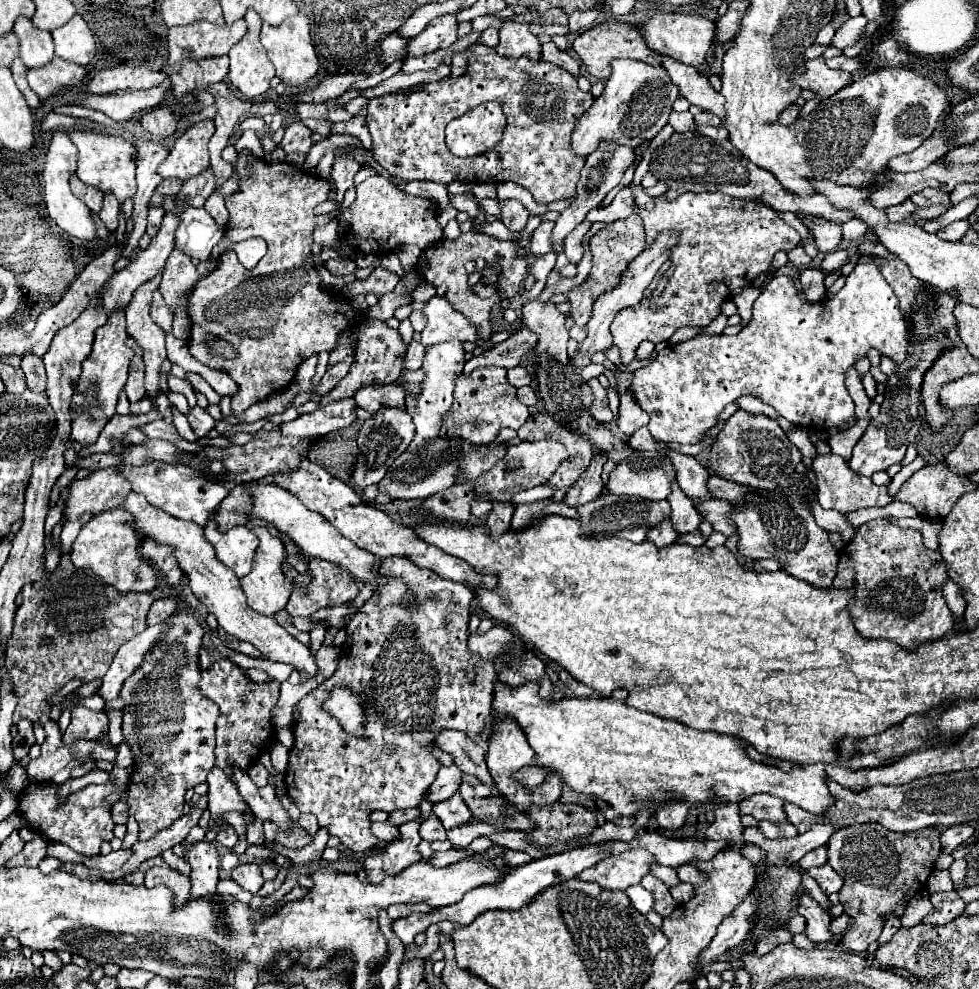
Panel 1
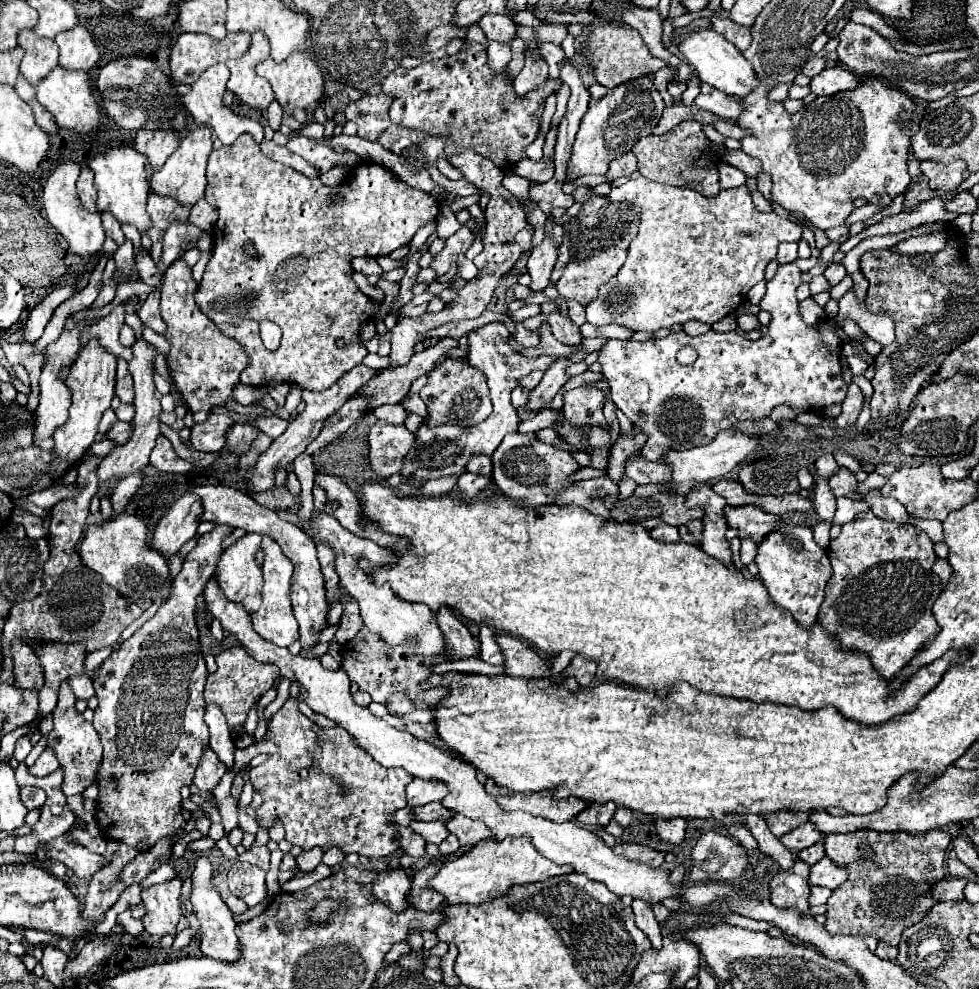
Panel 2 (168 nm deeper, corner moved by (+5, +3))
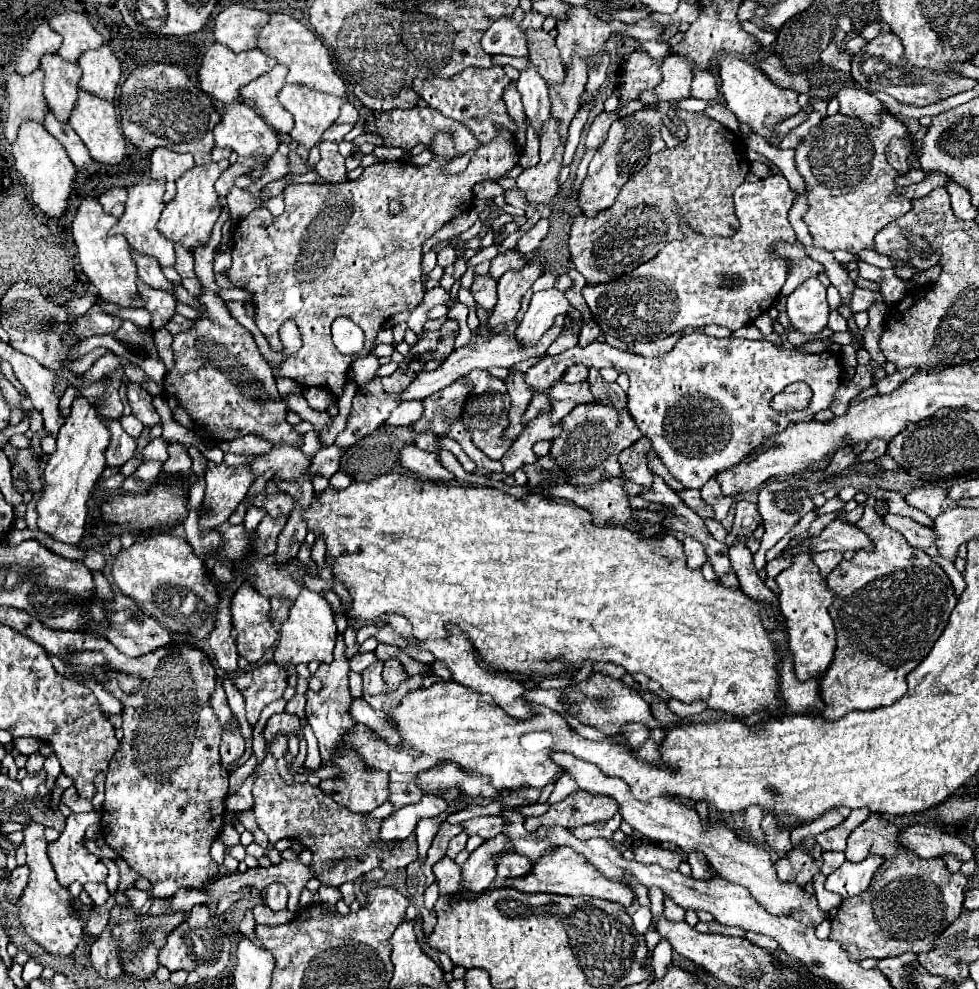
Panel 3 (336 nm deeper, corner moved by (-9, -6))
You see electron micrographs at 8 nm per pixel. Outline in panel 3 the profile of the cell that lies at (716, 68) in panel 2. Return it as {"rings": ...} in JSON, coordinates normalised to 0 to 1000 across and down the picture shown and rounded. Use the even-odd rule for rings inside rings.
{"rings":[[[736,56],[734,70],[736,70],[736,94],[741,98],[741,106],[753,116],[753,120],[757,124],[763,124],[769,134],[781,139],[783,145],[796,149],[798,139],[794,137],[792,128],[800,120],[816,114],[816,110],[818,110],[818,106],[814,104],[816,94],[810,90],[798,90],[781,74],[777,74],[771,66],[759,62],[751,56]]]}

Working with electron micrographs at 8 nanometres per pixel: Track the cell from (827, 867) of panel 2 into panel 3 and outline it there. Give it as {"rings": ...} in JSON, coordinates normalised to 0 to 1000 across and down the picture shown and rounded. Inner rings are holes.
{"rings":[[[888,865],[886,869],[882,869],[877,873],[863,871],[859,877],[853,879],[853,883],[849,883],[845,887],[843,899],[859,905],[861,909],[879,905],[888,897],[894,881],[900,875],[902,875],[902,867],[900,865]]]}

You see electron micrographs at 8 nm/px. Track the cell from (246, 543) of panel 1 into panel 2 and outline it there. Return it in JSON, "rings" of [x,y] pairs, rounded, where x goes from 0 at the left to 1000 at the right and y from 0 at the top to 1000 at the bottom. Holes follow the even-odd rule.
{"rings":[[[252,538],[228,558],[220,576],[222,588],[230,603],[238,609],[246,609],[252,619],[263,617],[267,611],[269,580],[260,564],[267,554],[265,550],[267,540]]]}

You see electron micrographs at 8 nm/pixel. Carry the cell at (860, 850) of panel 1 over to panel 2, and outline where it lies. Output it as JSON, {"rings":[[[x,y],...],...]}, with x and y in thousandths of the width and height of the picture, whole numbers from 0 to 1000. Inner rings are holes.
{"rings":[[[892,839],[843,845],[845,866],[865,880],[865,890],[851,900],[845,910],[843,940],[847,944],[892,946],[916,957],[924,936],[939,932],[955,914],[951,898],[965,888],[965,863],[969,853],[971,845],[963,839],[949,839],[937,845]],[[910,916],[918,916],[916,922],[912,922]]]}

